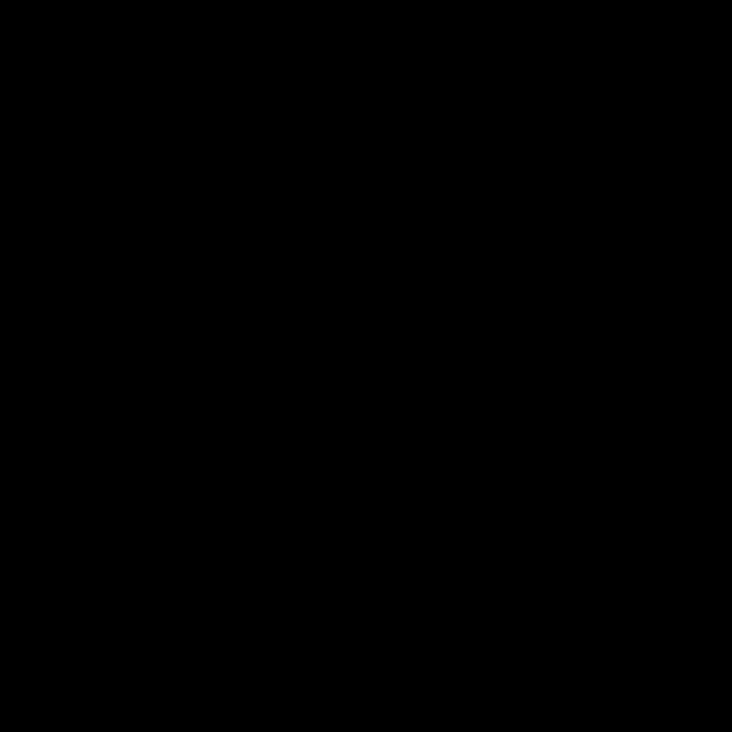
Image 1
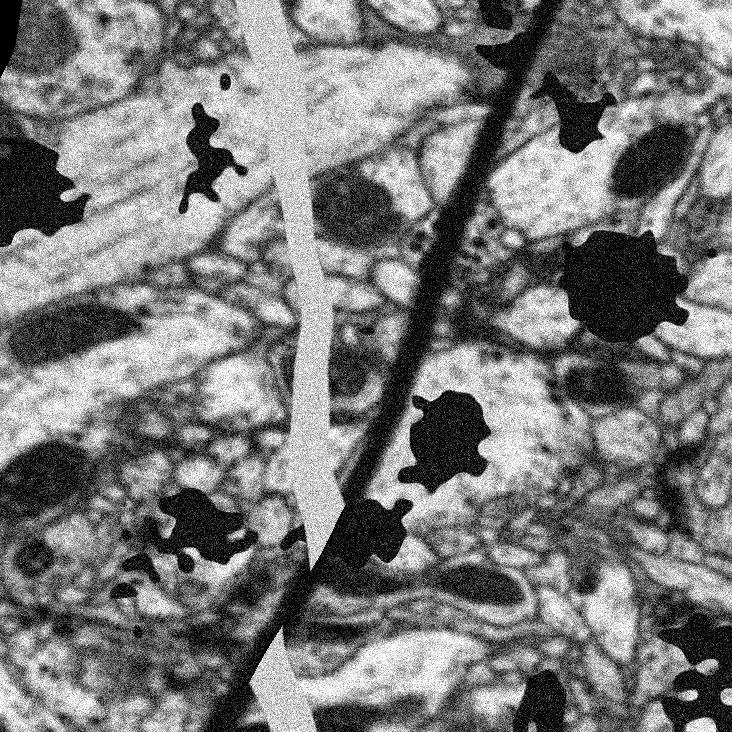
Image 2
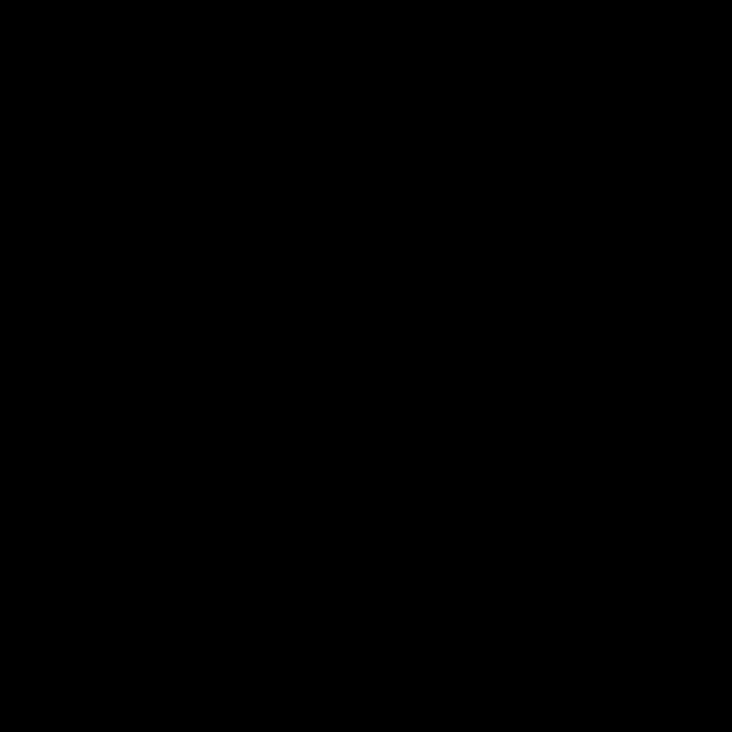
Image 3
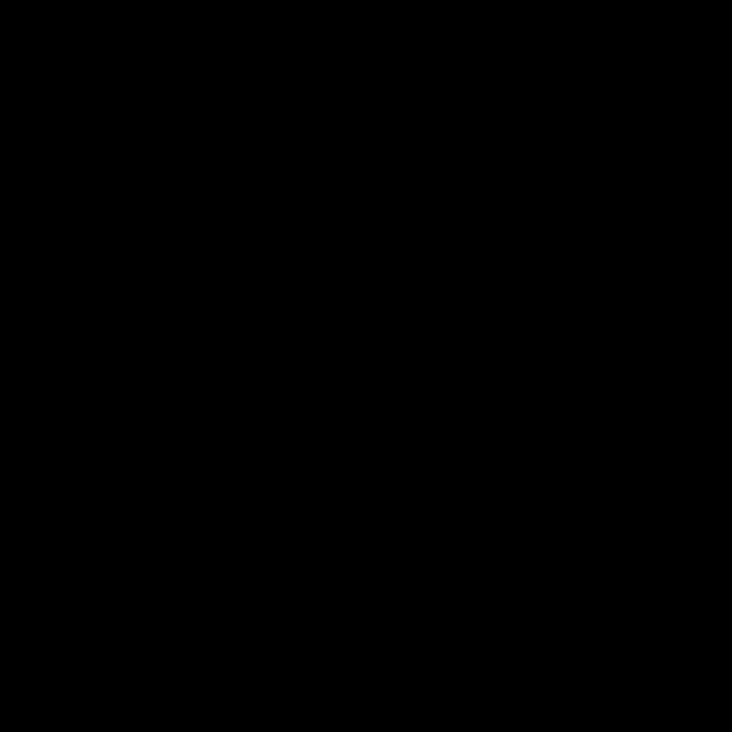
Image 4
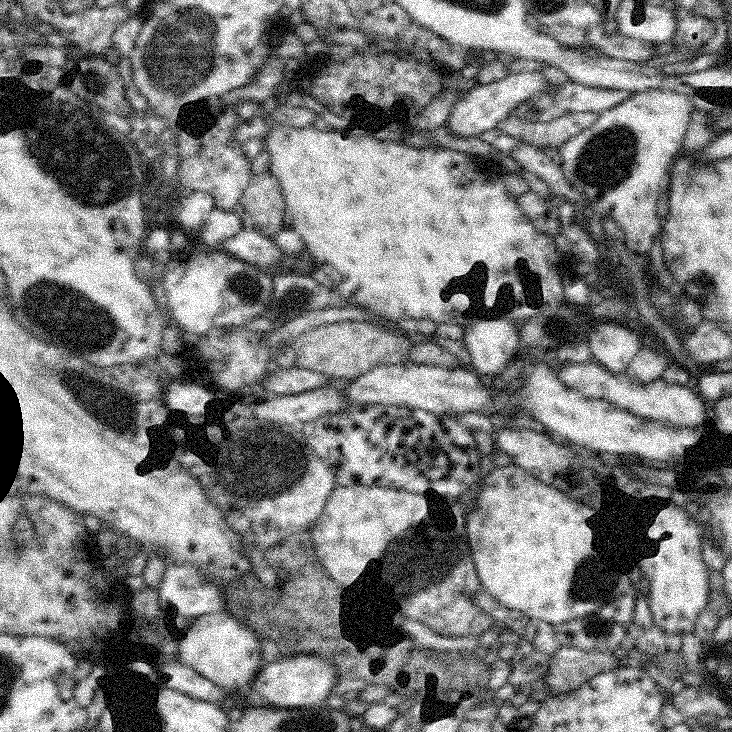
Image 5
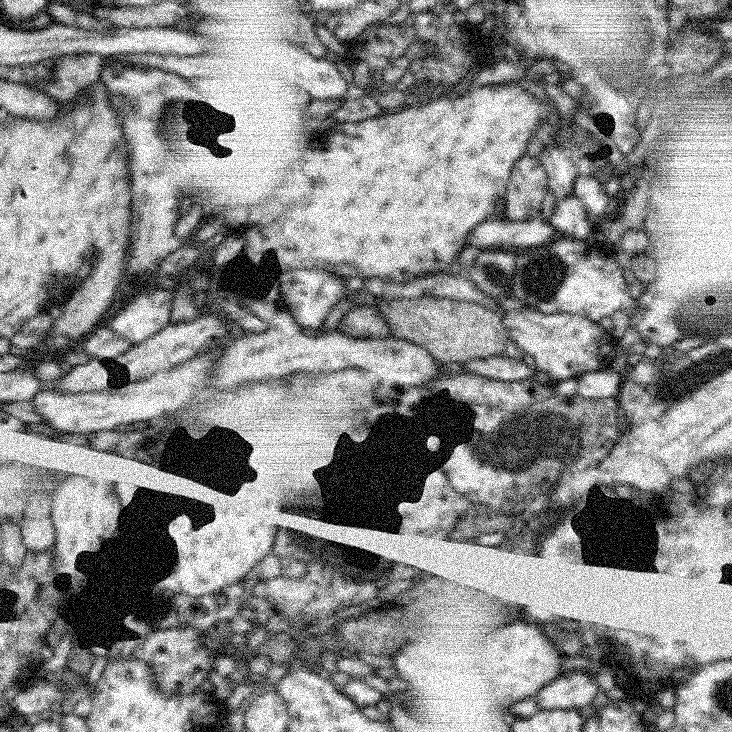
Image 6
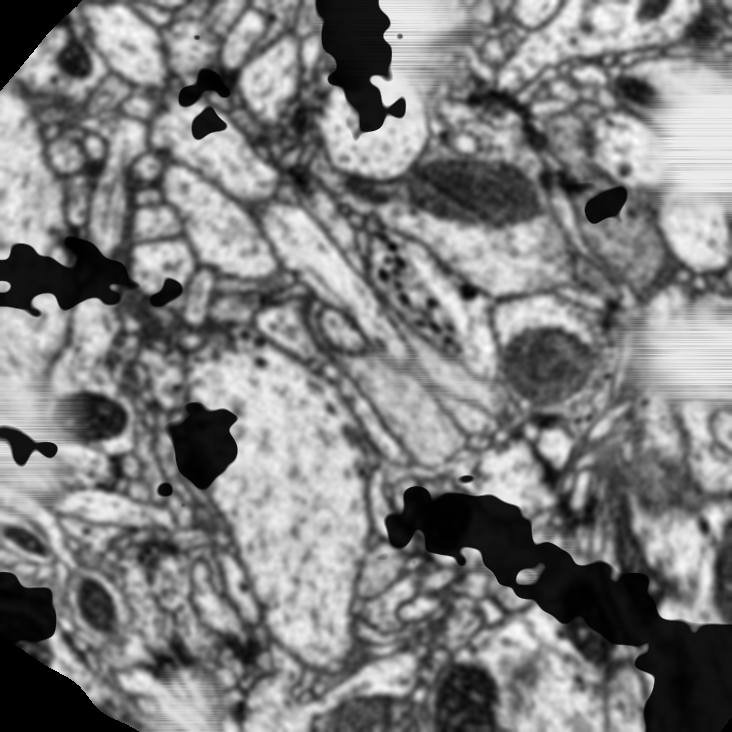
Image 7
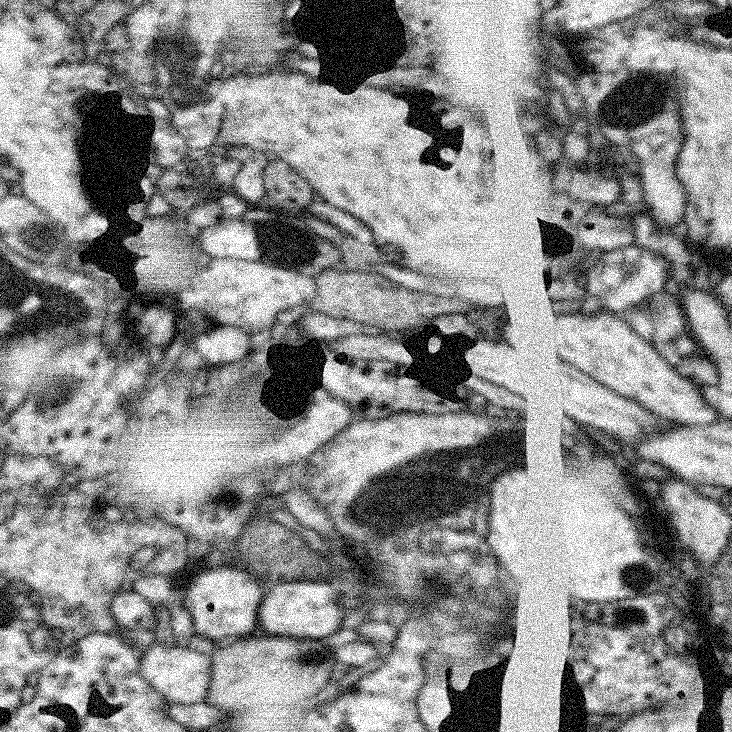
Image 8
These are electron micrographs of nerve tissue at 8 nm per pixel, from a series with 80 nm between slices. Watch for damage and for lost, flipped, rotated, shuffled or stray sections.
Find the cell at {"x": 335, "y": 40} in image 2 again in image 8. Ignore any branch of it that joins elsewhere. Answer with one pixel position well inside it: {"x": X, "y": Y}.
{"x": 226, "y": 601}

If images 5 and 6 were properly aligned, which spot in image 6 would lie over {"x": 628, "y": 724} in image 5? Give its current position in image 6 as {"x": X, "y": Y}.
{"x": 122, "y": 713}

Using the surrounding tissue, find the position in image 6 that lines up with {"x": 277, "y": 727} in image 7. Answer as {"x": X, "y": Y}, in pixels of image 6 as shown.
{"x": 546, "y": 11}

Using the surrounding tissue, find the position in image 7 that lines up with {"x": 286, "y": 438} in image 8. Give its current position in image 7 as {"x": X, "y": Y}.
{"x": 542, "y": 325}

